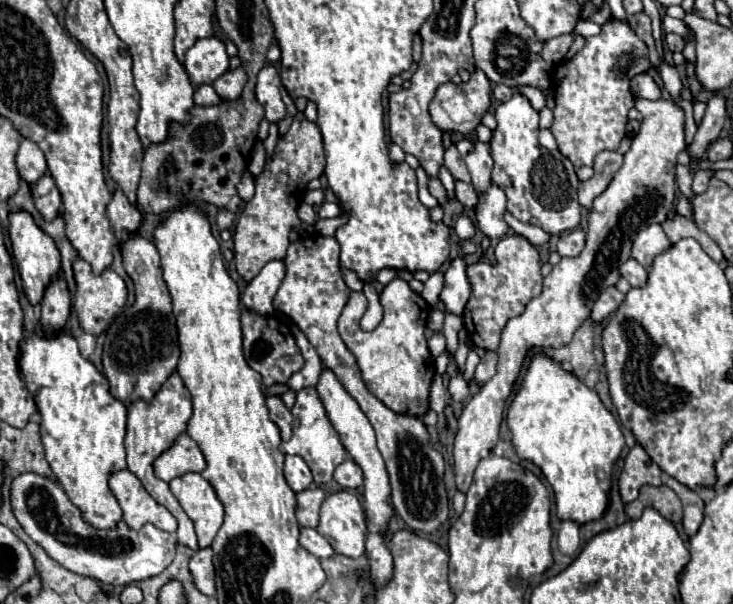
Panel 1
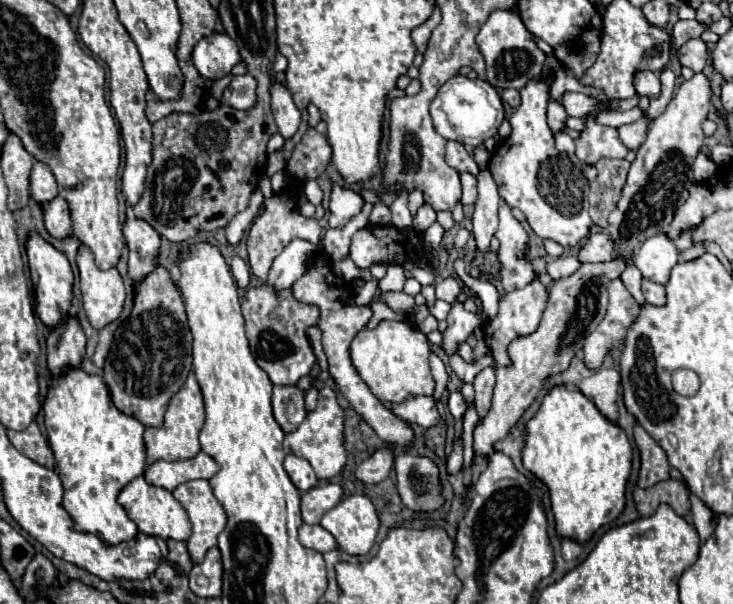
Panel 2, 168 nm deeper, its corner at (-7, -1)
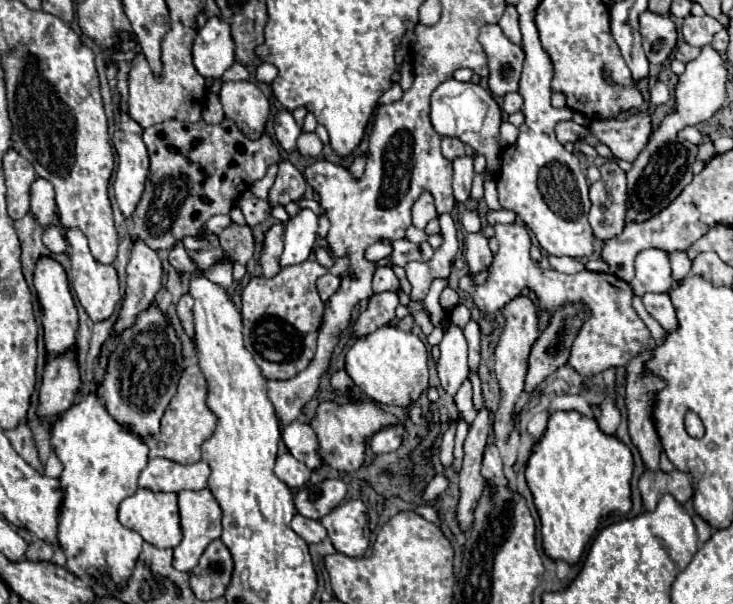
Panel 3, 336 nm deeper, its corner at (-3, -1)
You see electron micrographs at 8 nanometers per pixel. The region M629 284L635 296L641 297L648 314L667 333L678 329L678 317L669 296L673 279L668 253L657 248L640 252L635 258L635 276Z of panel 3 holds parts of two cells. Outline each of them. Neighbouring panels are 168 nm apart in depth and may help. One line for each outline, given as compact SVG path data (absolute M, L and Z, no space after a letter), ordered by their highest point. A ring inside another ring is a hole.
M657 248L643 250L635 258L635 276L629 283L635 296L669 293L673 289L669 254Z
M648 293L641 299L648 314L655 318L667 333L678 329L678 317L669 293Z

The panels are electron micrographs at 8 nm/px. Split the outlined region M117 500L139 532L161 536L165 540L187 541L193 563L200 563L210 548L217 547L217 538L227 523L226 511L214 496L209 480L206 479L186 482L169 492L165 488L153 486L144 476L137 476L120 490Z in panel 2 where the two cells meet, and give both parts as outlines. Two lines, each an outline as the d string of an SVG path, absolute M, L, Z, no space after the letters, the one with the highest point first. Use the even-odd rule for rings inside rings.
M137 476L124 486L117 496L118 503L124 507L128 516L134 521L139 532L149 536L161 536L165 540L188 540L192 535L190 520L180 502L174 498L172 492L159 486L153 486L144 479Z
M209 480L186 482L172 492L190 520L192 535L187 546L193 563L204 560L210 548L217 547L217 538L227 523L226 511L218 502Z

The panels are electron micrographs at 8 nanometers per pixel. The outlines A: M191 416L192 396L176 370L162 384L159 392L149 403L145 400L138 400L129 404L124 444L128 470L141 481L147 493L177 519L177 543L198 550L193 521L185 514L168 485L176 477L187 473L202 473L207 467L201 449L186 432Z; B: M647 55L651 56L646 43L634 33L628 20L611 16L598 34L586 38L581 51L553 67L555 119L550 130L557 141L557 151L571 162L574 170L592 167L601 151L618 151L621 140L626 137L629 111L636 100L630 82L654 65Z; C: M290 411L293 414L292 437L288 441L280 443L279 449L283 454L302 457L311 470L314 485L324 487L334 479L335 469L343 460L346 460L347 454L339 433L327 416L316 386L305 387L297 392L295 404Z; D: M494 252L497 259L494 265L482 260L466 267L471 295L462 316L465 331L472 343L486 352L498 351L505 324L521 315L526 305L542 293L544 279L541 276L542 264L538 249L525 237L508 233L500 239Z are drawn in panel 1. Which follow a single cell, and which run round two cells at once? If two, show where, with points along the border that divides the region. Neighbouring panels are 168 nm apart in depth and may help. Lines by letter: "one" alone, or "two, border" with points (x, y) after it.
A: two, border (186, 432), (182, 433), (152, 463), (154, 474), (168, 483)
B: one
C: one
D: one

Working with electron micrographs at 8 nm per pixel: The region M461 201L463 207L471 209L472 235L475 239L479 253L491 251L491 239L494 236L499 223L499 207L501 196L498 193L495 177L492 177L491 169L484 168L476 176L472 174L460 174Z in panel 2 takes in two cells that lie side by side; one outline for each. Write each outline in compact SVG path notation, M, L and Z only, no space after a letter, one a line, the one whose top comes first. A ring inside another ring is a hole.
M484 168L476 175L478 199L471 208L469 216L472 219L472 235L475 239L479 253L491 251L491 239L499 223L499 207L501 196L498 193L495 177L491 169Z
M462 173L460 174L460 181L462 188L461 201L463 202L463 207L471 209L478 199L476 176Z

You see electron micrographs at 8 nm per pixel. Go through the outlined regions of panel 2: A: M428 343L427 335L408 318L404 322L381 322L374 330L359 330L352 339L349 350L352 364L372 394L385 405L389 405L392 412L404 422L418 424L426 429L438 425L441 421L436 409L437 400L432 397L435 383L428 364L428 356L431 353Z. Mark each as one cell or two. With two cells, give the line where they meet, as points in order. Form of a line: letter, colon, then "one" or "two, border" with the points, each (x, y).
A: two, border (431, 397), (417, 395), (402, 402), (389, 405)

